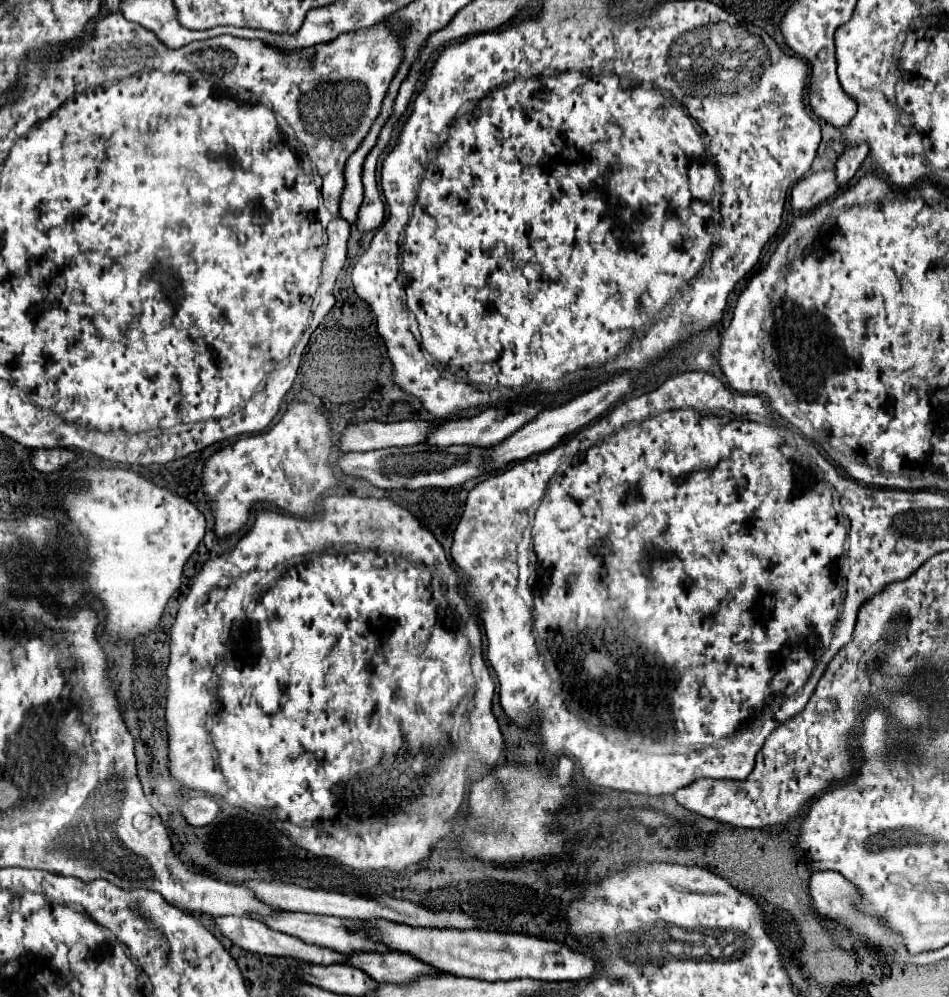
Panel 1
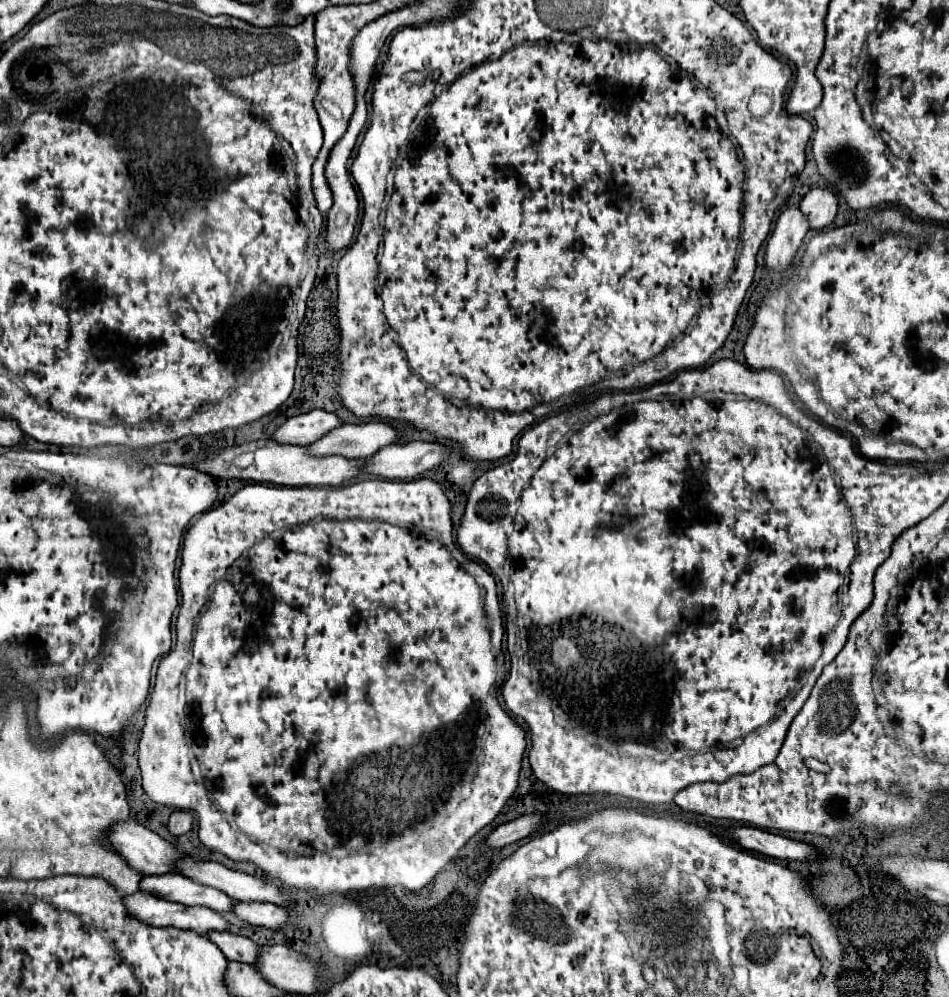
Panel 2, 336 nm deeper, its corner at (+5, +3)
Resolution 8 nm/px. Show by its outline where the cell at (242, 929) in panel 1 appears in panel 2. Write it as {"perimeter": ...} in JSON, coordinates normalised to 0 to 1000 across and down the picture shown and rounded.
{"perimeter":[[[144,895],[130,901],[132,915],[157,929],[174,931],[184,929],[193,933],[205,933],[208,937],[218,937],[220,933],[239,933],[237,921],[216,909],[193,909],[187,905],[176,905],[163,897]]]}

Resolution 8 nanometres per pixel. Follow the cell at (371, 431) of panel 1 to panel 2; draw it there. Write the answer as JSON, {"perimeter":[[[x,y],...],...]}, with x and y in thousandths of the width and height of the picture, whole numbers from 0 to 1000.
{"perimeter":[[[328,411],[315,417],[309,417],[300,421],[288,435],[286,441],[294,445],[315,445],[323,447],[332,441],[336,441],[342,433],[357,427],[359,421],[342,411]]]}

